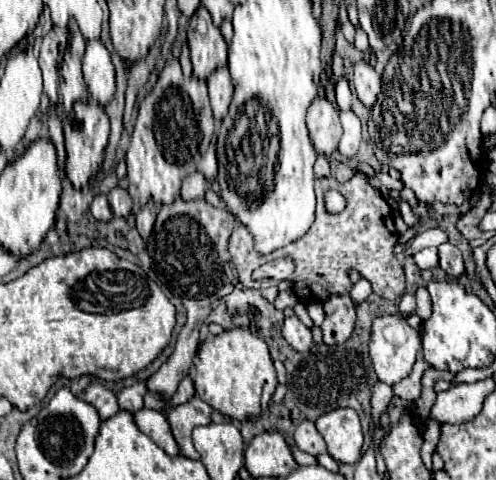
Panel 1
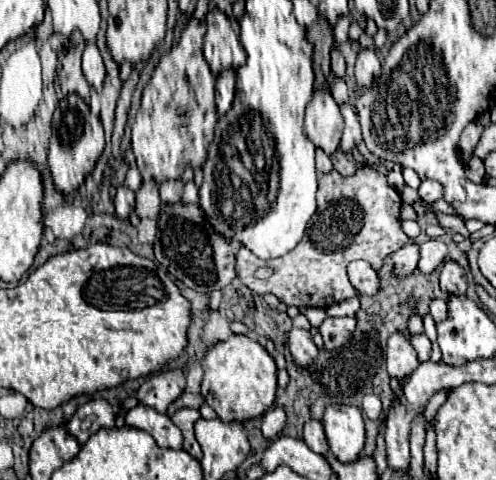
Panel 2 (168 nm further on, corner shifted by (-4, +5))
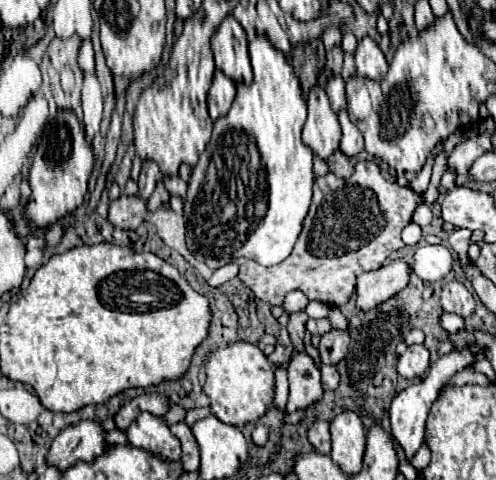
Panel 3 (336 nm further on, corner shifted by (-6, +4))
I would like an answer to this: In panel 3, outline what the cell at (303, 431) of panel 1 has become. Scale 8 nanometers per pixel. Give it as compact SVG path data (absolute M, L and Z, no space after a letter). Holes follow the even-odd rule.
M316 420L310 428L308 428L308 440L310 444L322 452L322 454L330 454L330 432L328 432L328 422L326 420Z

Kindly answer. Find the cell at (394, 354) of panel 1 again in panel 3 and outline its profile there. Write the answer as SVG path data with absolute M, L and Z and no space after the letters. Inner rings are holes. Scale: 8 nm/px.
M410 346L402 356L398 356L396 370L402 378L412 380L424 374L424 370L428 368L428 362L430 362L430 354L424 346Z

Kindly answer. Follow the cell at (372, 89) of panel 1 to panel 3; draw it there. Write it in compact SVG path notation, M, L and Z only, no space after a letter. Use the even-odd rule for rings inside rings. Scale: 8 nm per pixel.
M368 36L362 38L356 48L356 74L370 80L380 80L386 72L388 62L378 44Z

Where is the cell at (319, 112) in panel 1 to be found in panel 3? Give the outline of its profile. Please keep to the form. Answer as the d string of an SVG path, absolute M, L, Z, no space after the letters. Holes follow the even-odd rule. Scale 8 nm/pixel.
M314 86L308 94L308 120L302 128L302 142L314 150L320 158L328 160L340 144L342 130L336 112L330 106L328 94Z

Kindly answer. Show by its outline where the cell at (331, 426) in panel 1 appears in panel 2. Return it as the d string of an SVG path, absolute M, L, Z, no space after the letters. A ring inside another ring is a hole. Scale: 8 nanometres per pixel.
M330 405L324 411L324 429L330 453L340 463L354 463L364 447L364 417L358 407Z

